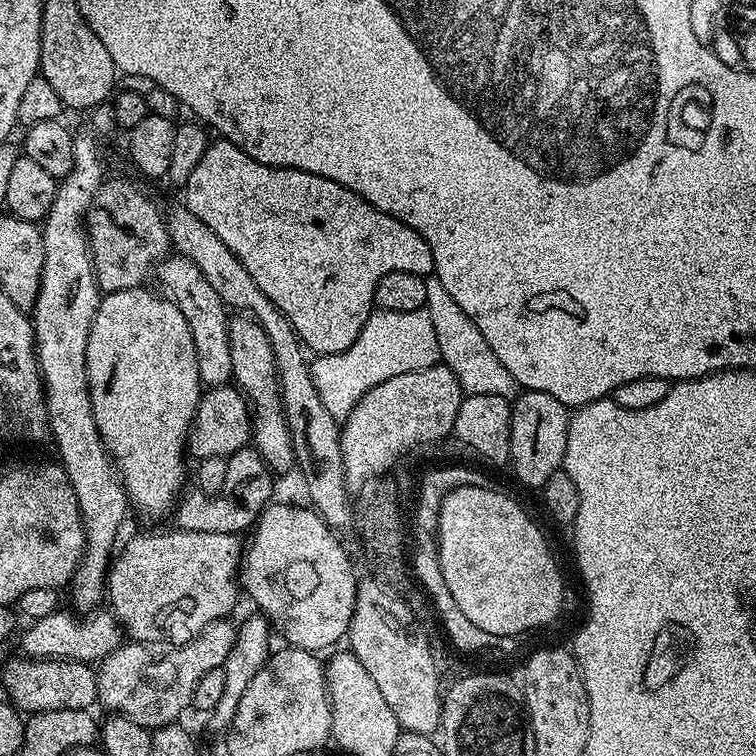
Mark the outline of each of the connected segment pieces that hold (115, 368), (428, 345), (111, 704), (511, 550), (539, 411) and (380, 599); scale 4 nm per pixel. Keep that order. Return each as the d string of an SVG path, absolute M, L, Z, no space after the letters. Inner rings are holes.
M141 286L109 292L101 299L86 342L86 378L98 434L120 473L131 507L144 516L164 516L173 511L178 497L185 491L184 456L188 429L202 395L202 385L198 358L194 354L194 338L190 338L190 326L186 326L182 310L163 295L155 296L146 289Z
M376 310L349 348L333 356L317 355L315 359L310 367L318 398L322 398L322 406L334 414L337 422L343 422L352 408L344 408L344 404L336 404L336 400L352 400L357 404L372 388L372 364L380 368L380 382L386 382L386 378L394 378L394 374L410 374L434 366L441 357L438 338L427 311L396 313ZM352 352L360 352L360 360L364 360L368 368L364 368L364 364L344 364L344 360L352 360ZM340 408L344 408L344 412L340 412Z
M227 619L217 620L215 624L206 629L204 633L194 640L189 640L187 644L182 644L168 650L165 656L155 656L151 647L139 642L124 642L120 647L115 648L110 655L99 661L96 671L97 701L105 704L109 713L117 716L125 716L126 719L140 724L149 730L155 730L164 724L171 724L181 719L180 715L184 711L189 711L192 699L194 698L194 686L198 686L198 681L210 670L223 668L230 650L236 644L235 623Z
M462 486L452 491L451 499L460 500L460 508L446 506L440 512L438 545L443 577L453 601L479 629L500 636L520 636L531 628L548 624L564 604L564 580L560 568L544 540L528 528L528 516L520 512L508 496L496 496L495 487Z
M524 390L516 396L510 418L510 468L526 487L543 489L544 483L563 469L569 415L569 408L550 394Z
M361 579L356 586L356 609L348 627L347 647L366 666L374 678L382 698L394 710L401 729L432 736L441 727L442 684L432 648L416 625L416 616L404 600L388 600L384 588L376 580Z

